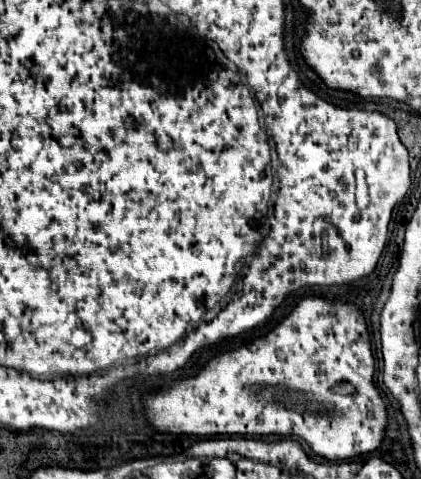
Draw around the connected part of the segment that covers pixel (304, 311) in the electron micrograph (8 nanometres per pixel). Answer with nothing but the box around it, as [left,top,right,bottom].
[145,297,387,461]

